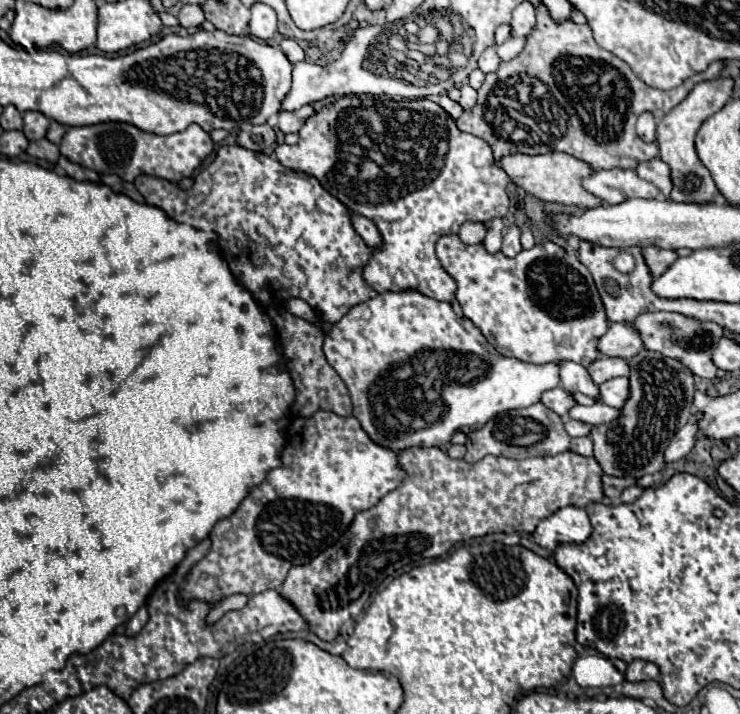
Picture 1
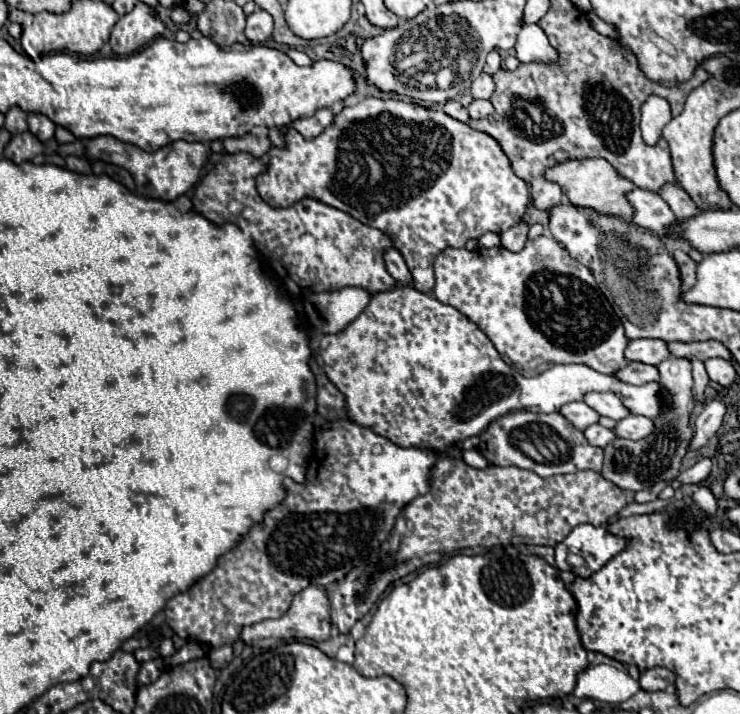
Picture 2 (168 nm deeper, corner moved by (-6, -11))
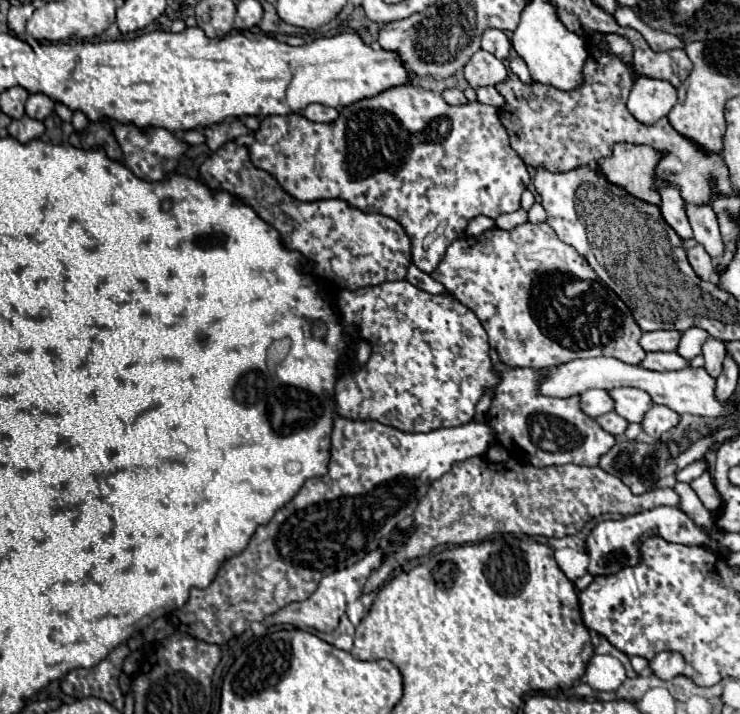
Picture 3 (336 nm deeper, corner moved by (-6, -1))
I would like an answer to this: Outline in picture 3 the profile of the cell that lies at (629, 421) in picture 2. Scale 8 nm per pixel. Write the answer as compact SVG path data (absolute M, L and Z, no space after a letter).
M653 405L647 411L645 419L641 421L645 433L649 433L653 439L659 439L663 433L673 429L677 423L679 423L679 415L673 413L673 409L665 405Z

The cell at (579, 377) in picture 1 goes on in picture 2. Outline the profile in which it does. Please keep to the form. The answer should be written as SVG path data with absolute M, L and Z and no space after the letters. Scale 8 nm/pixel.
M589 391L589 395L583 395L583 401L595 409L599 415L607 415L615 421L623 419L629 415L629 409L619 401L617 395L613 395L611 391L609 393L597 393L597 391Z

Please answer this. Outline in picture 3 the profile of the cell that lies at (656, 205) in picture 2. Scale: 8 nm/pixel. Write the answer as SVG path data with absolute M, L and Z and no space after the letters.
M663 187L659 189L661 193L661 213L665 217L665 221L677 231L677 235L681 239L691 239L693 237L693 229L689 225L689 217L685 213L685 201L679 193L677 187Z

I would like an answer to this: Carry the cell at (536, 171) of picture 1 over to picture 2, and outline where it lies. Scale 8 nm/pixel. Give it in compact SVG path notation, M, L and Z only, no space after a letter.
M569 159L565 163L553 165L545 171L545 179L557 183L563 189L563 195L575 207L589 207L601 215L613 215L629 221L633 209L625 199L625 193L635 189L635 185L617 175L617 171L605 159Z

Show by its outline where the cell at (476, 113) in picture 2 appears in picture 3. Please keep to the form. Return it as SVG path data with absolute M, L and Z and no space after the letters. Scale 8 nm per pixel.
M479 87L477 89L477 101L493 105L497 109L501 109L501 105L505 105L505 99L501 97L501 93L495 87Z

